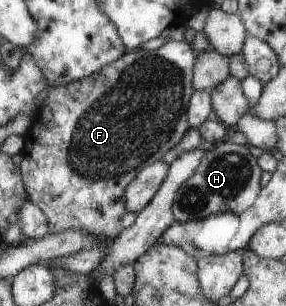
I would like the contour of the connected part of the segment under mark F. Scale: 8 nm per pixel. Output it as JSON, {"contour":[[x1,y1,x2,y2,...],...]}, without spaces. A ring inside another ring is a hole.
{"contour":[[167,41,156,50,136,49,127,51,119,59,106,64,93,75,86,76,82,80,74,80,70,84,64,84,63,87,52,86,49,88,44,104,39,105,34,112,32,124,23,136,24,146,19,152,20,164,18,167,19,173,22,174,23,184,26,186,27,198,36,204,36,207,44,214,45,220,48,222,66,222,66,231,80,230,80,232,88,232,96,238,109,241,114,240,123,231,120,218,127,212,125,192,132,180,138,175,139,170,148,167,148,164,156,163,156,160,161,160,168,150,180,142,184,132,189,128,188,122,186,122,187,105,194,92,191,81,194,75,195,56,194,50,185,41]]}

